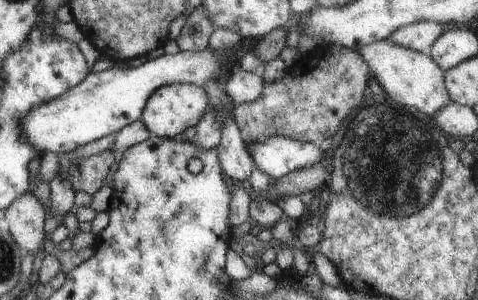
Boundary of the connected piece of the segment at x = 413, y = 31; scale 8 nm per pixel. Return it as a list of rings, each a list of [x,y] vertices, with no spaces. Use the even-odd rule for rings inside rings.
[[[417,20],[405,24],[405,26],[399,26],[385,40],[419,53],[426,53],[441,32],[443,32],[441,24],[427,20]]]

